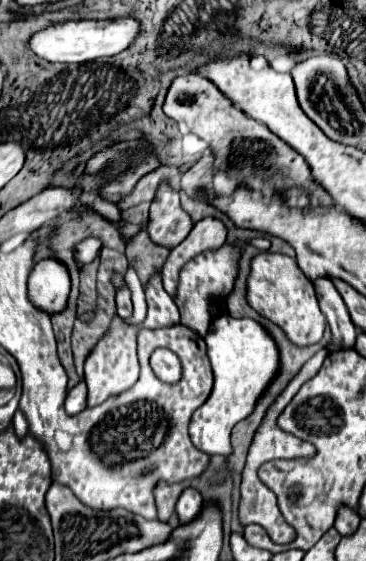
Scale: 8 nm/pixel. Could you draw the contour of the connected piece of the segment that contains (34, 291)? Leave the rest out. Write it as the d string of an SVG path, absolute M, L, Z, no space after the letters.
M46 258L40 260L28 278L28 298L34 304L34 308L54 314L62 312L66 308L70 292L70 276L62 262Z

